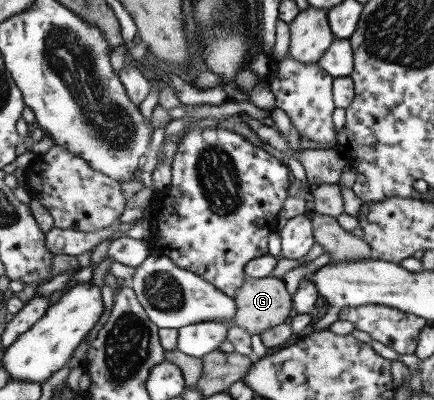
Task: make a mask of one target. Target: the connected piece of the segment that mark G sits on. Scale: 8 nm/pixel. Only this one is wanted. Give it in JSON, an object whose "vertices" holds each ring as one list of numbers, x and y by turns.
{"vertices":[[271,276,264,278,248,277,235,299,236,305,238,305,236,324,248,329,253,335,261,335,275,326,290,322,290,314,295,308,293,296,288,292,288,288,286,288,282,278]]}

